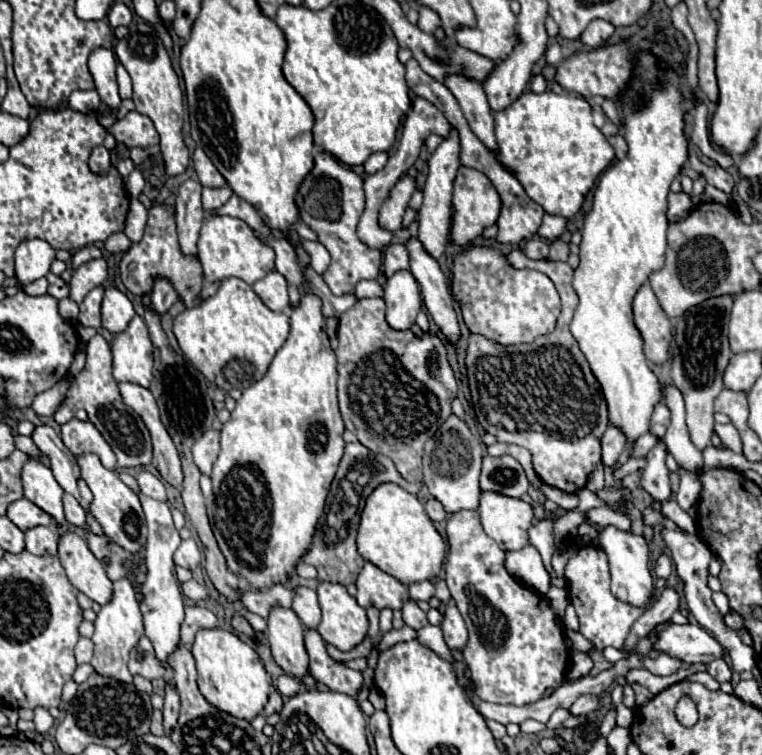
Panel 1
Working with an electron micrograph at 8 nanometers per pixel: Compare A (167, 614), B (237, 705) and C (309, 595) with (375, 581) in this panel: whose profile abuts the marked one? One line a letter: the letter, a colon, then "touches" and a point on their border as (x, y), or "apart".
A: apart
B: apart
C: apart

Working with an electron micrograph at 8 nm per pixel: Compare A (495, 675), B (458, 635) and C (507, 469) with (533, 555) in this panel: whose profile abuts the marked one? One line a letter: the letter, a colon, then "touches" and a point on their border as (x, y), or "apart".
A: touches (518, 579)
B: apart
C: apart

